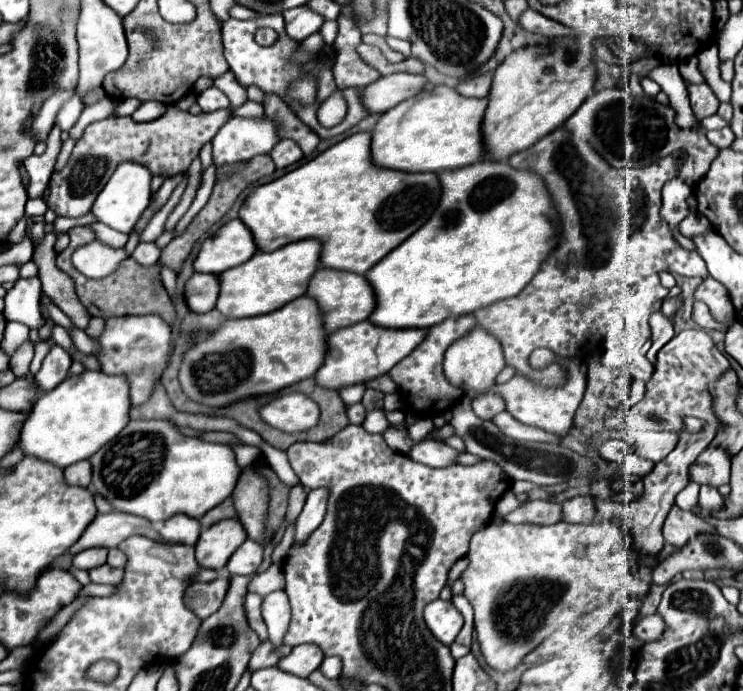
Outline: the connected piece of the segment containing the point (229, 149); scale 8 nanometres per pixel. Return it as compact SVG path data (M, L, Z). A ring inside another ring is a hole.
M266 115L262 119L232 117L228 123L220 127L216 137L212 139L212 161L216 167L244 163L256 155L270 153L278 141L280 141L280 125L274 119L268 119Z

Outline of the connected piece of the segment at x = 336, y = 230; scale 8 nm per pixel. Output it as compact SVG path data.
M356 133L344 141L332 145L316 159L288 171L286 175L252 189L240 207L240 221L254 235L258 251L274 251L280 245L318 239L322 243L320 267L350 271L364 275L386 253L408 239L418 227L422 227L440 199L440 183L436 173L404 173L380 169L370 161L370 133Z

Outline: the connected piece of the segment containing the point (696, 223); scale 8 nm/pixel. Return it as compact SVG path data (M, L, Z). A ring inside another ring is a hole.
M691 213L680 223L678 229L683 236L693 238L707 233L711 227L712 225L706 217L699 213Z

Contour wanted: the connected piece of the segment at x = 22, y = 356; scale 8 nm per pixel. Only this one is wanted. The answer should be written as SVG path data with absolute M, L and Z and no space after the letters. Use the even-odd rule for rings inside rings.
M24 341L10 357L10 369L14 371L16 377L22 377L28 367L30 367L30 361L34 357L34 343L32 341Z

